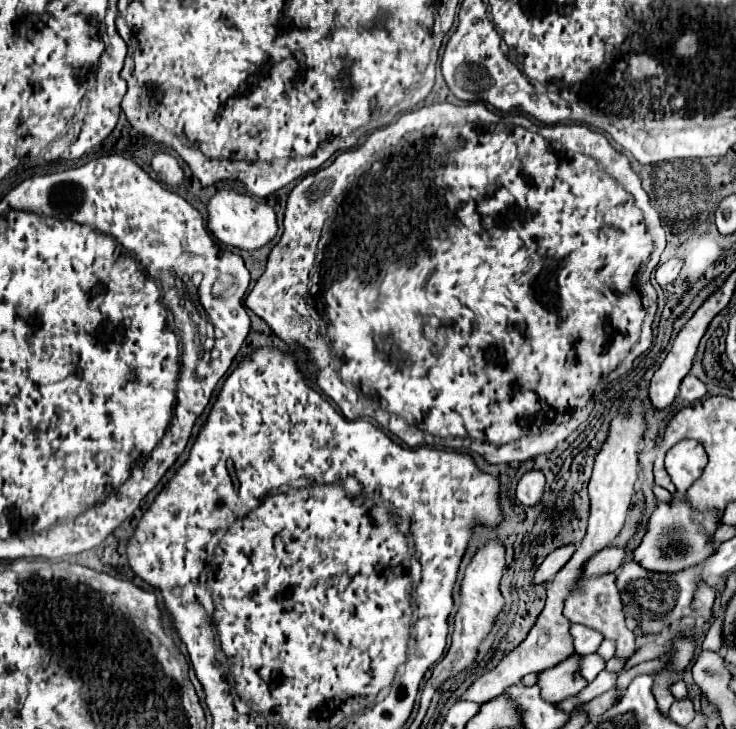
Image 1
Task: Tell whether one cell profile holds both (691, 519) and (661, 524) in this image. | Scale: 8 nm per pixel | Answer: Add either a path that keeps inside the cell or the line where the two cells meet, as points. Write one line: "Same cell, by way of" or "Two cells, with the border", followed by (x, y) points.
Same cell, by way of (676, 516)

